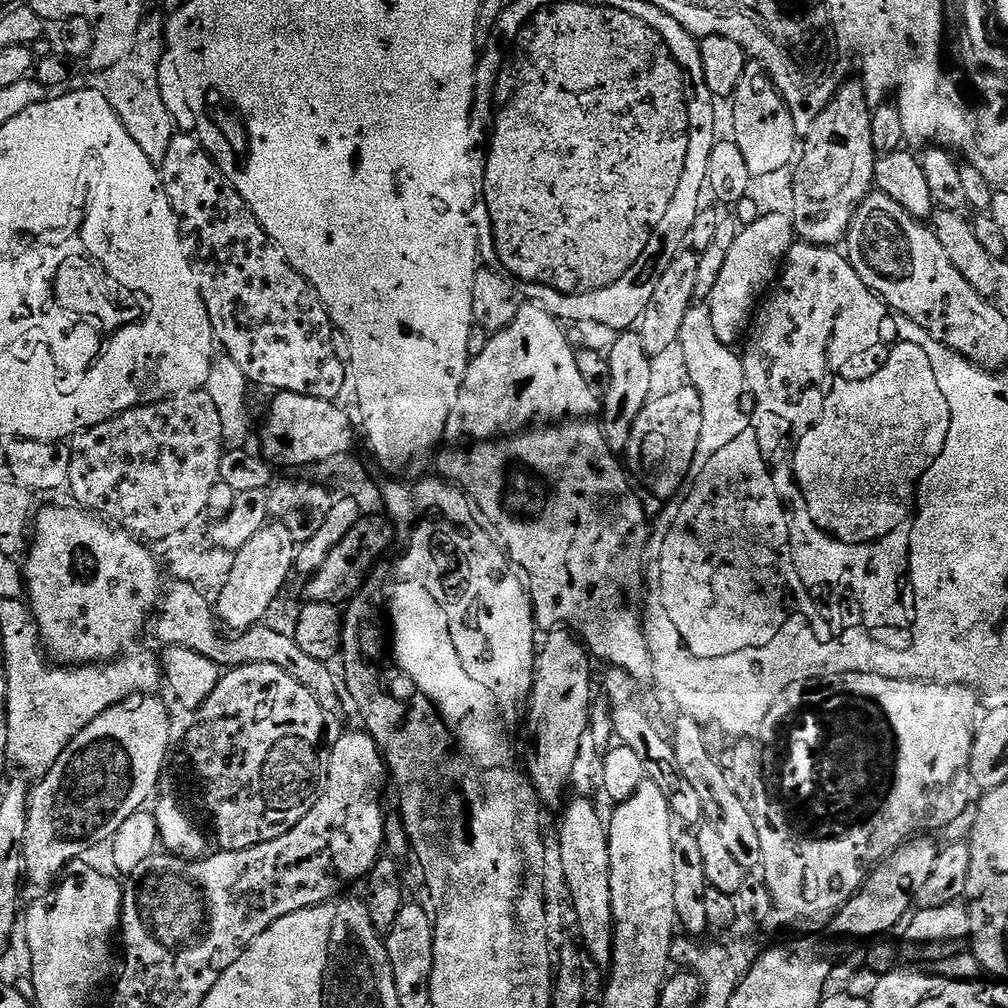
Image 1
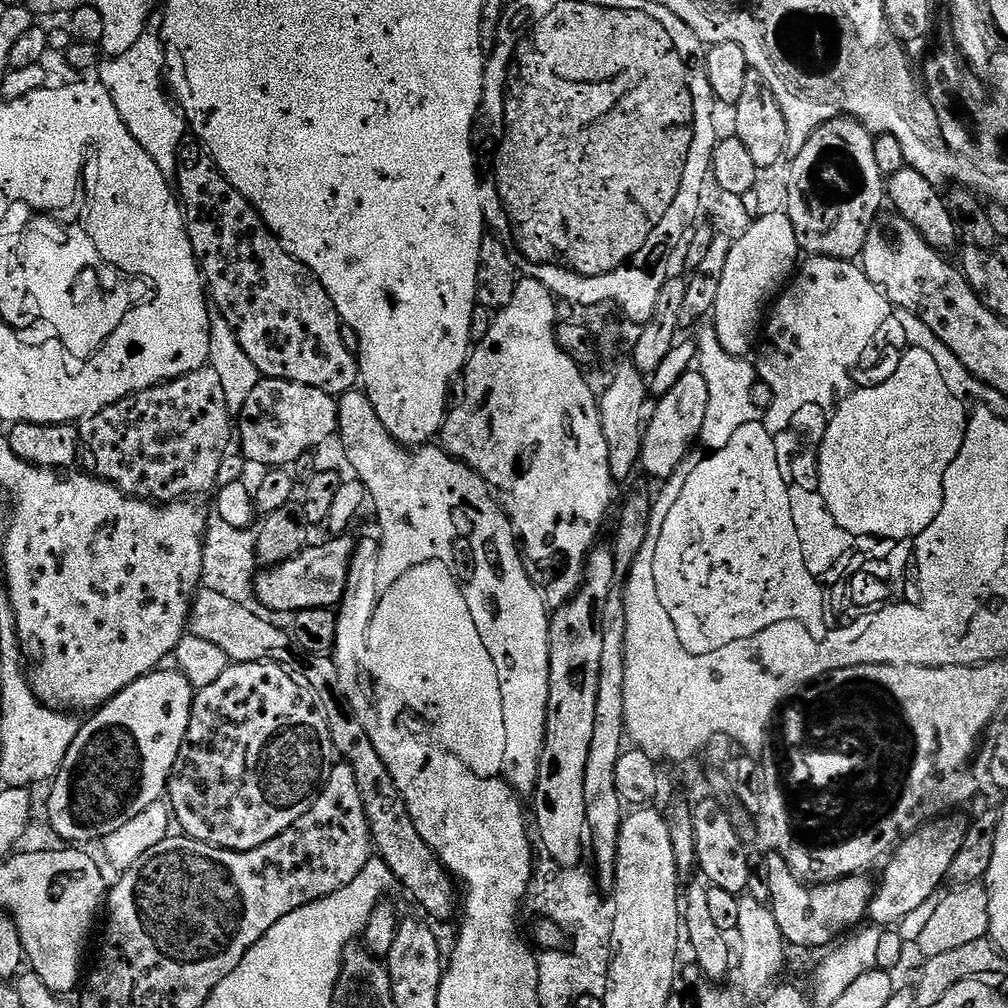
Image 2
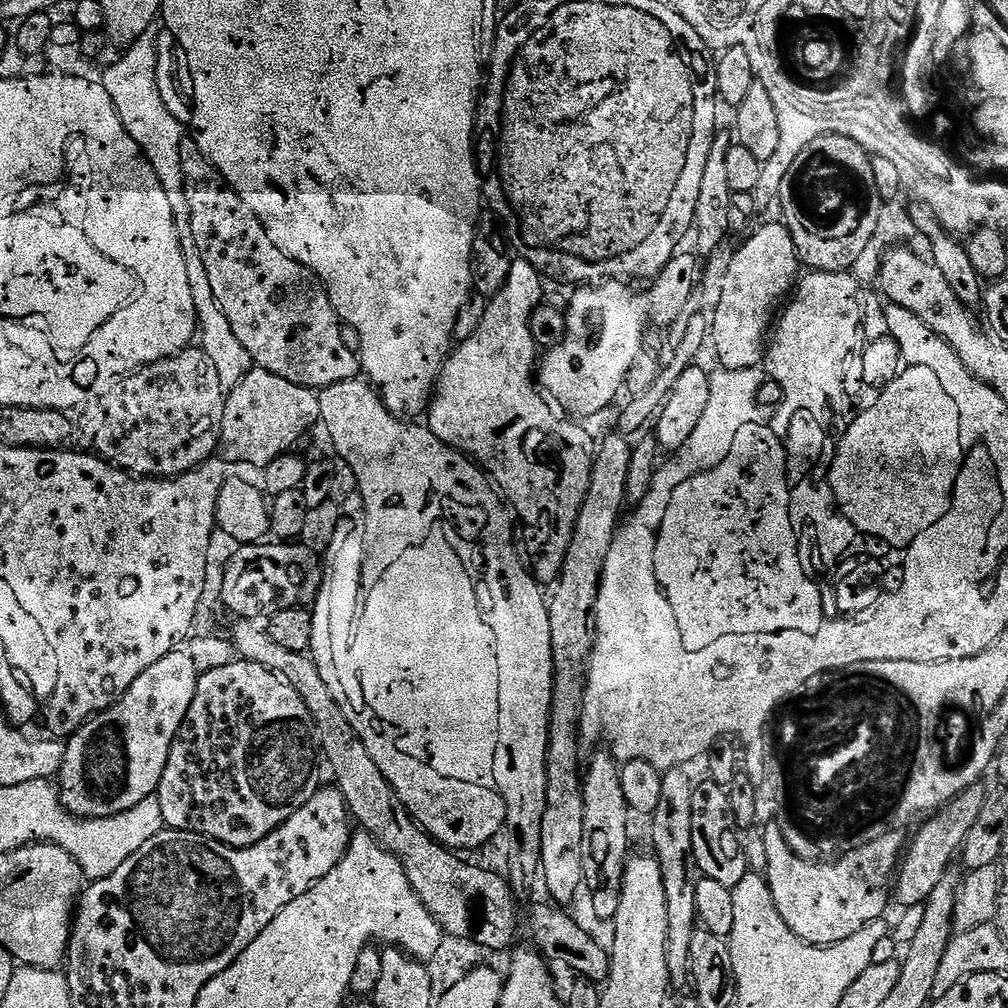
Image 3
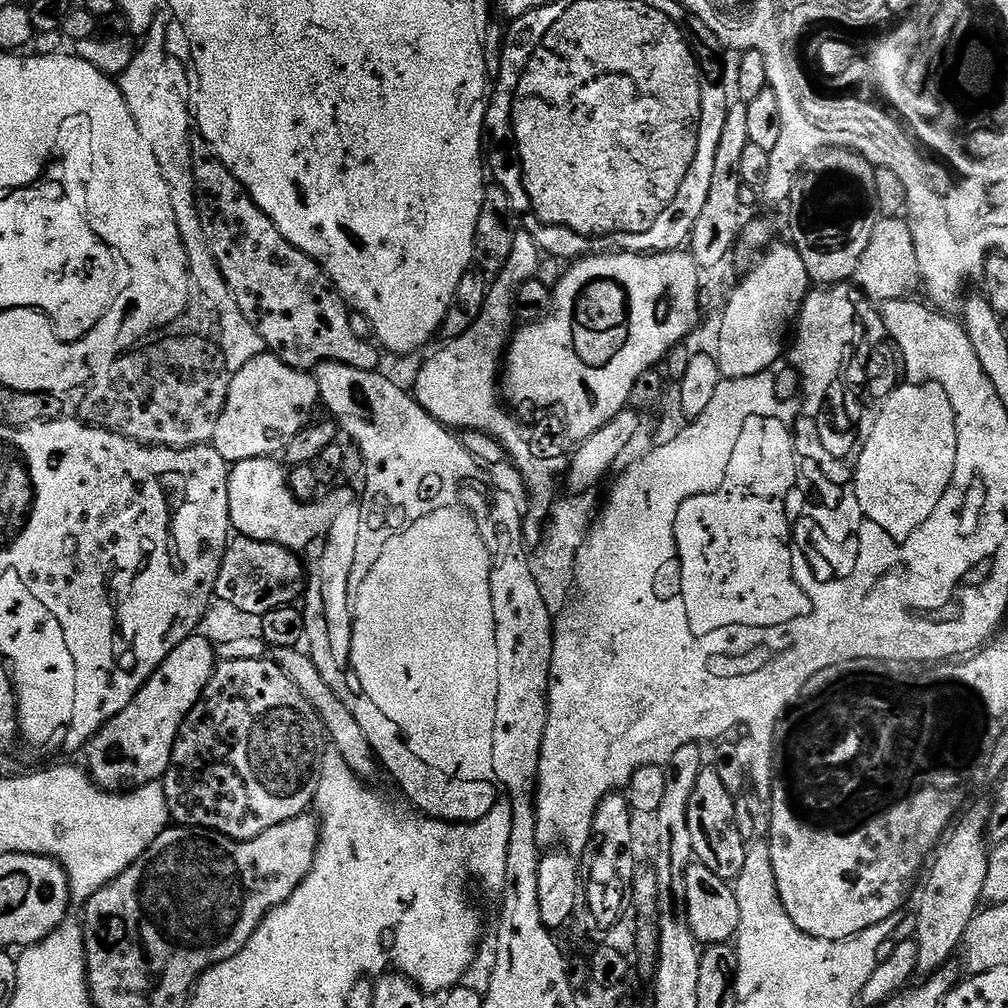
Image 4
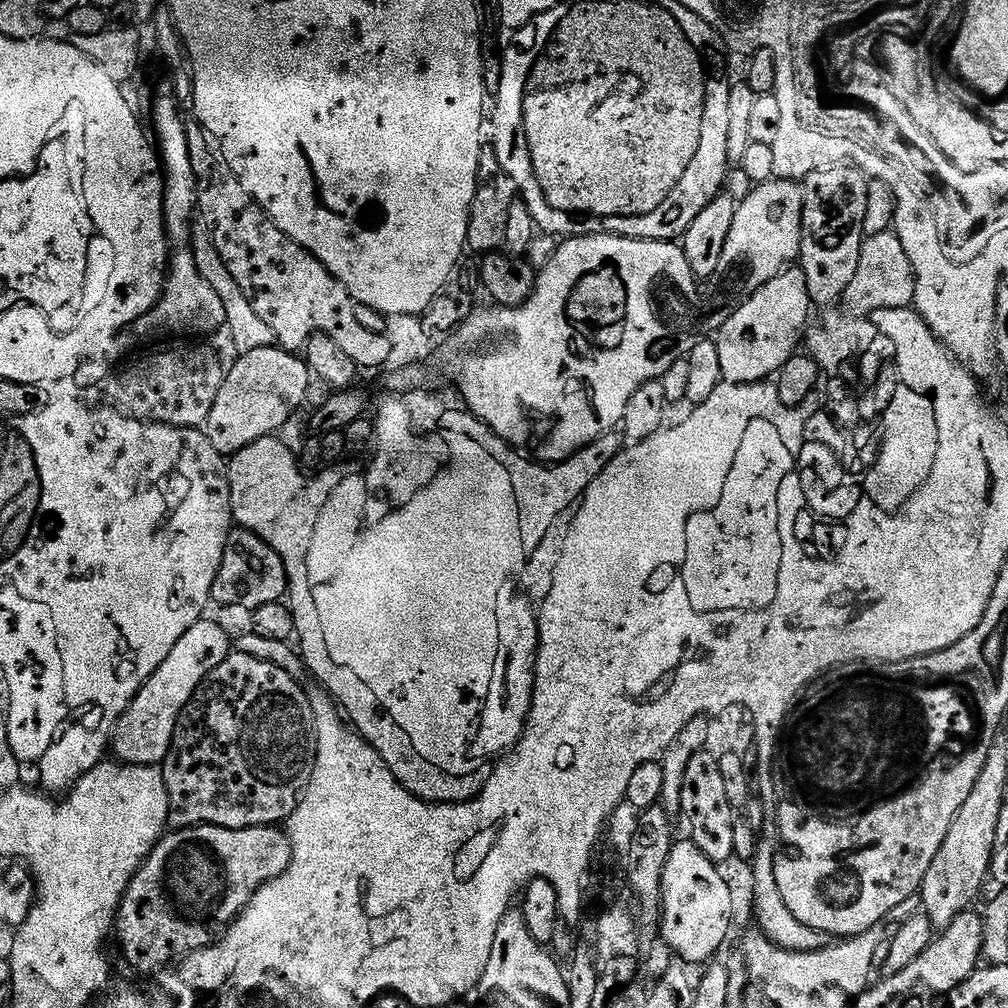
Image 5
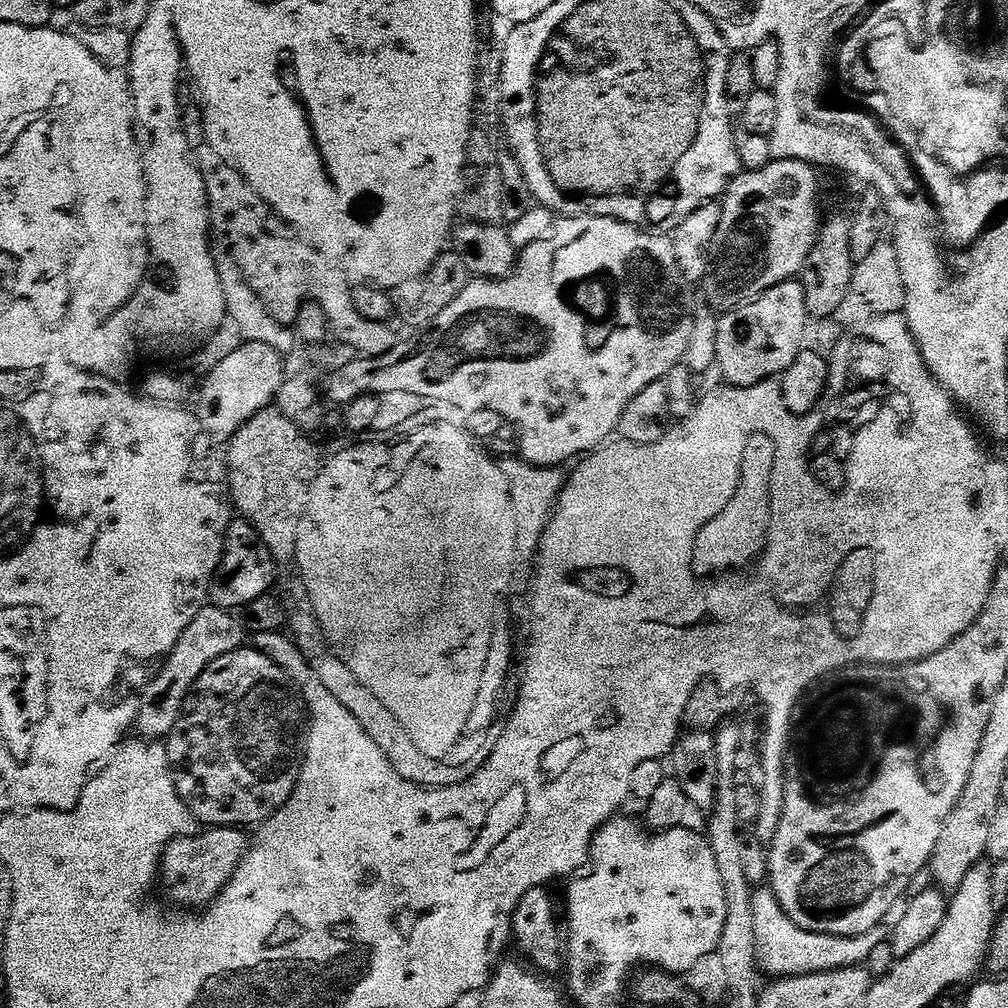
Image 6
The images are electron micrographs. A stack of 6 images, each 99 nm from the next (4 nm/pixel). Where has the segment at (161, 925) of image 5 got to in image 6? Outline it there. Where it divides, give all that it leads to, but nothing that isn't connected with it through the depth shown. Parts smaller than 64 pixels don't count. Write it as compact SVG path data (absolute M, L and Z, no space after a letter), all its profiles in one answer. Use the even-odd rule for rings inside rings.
M212 826L190 836L180 836L168 845L158 865L158 880L168 887L168 896L177 904L177 909L203 910L223 892L250 848L249 837L240 832L243 831L236 826Z

